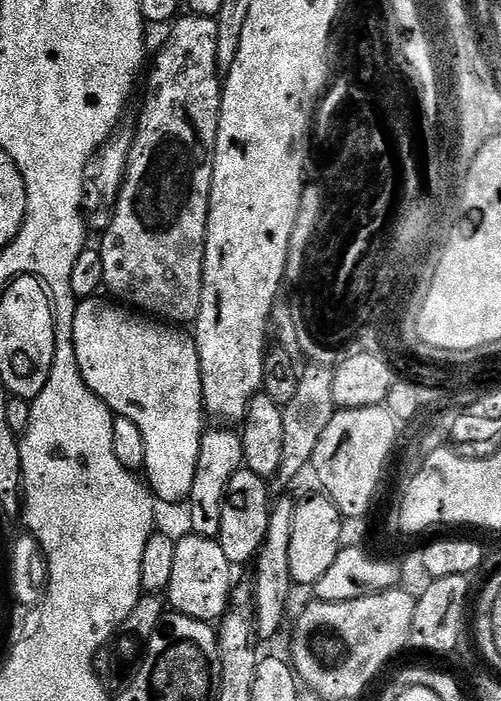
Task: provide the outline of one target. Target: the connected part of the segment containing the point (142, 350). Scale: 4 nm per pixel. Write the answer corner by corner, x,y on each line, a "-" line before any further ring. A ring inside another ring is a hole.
100,299
79,301
74,314
74,350
82,378
93,394
116,416
130,418
130,422
142,430
142,439
146,441
146,462
142,472
152,495
161,505
183,505
194,486
200,439
206,431
200,355
195,339
171,323
137,314
111,299

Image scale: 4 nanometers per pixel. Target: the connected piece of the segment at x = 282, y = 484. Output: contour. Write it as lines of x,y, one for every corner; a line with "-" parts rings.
327,365
307,366
308,368
305,367
301,371
298,391
294,394
293,401
283,407
285,449
282,450
282,463
269,485
269,493
276,498
284,496
300,469
311,463
318,440
333,420
333,414
338,410
333,398
334,370

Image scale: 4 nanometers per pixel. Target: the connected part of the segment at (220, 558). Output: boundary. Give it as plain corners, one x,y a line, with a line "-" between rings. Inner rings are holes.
187,534
176,540
176,549
174,550
174,570
171,571
170,582
166,589
166,600
173,613
181,616
189,616
195,620
205,622
219,621
220,617
228,610
228,601
232,599
232,590
234,579
232,572
234,565
222,554
222,546
219,539
208,539
195,534

